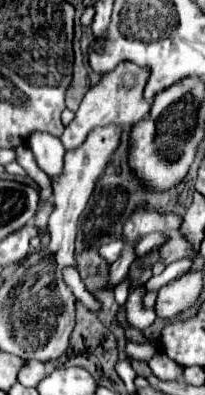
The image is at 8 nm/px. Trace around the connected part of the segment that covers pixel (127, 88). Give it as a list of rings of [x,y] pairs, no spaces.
[[[121,63],[117,69],[103,75],[99,83],[87,91],[79,111],[75,113],[75,119],[65,127],[61,137],[63,147],[65,149],[79,147],[85,141],[87,133],[95,127],[103,127],[111,123],[133,127],[141,119],[147,119],[147,111],[151,111],[151,103],[143,99],[143,85],[147,83],[147,77],[149,77],[149,69],[137,67],[133,63]]]

